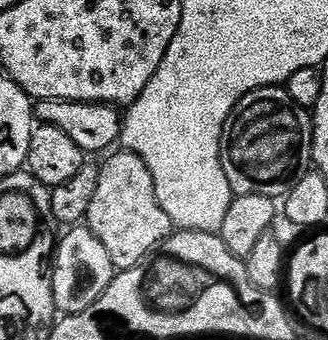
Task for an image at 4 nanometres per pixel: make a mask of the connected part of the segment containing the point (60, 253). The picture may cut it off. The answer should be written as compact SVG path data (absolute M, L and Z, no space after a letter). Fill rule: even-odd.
M78 225L66 230L60 236L56 252L53 256L53 305L61 315L83 313L103 297L107 285L111 285L115 268L111 261L111 253L95 237L88 226Z

